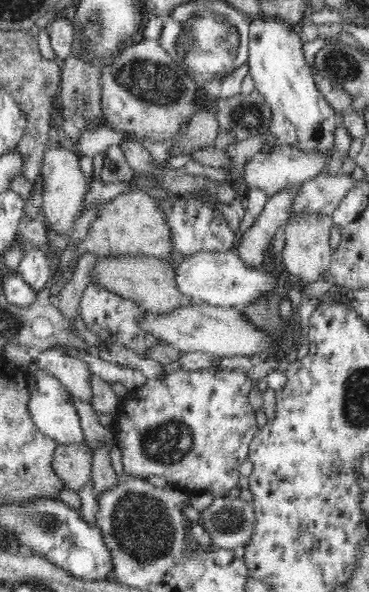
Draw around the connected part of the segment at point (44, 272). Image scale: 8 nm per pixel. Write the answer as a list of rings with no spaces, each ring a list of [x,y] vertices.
[[[32,247],[24,253],[16,273],[30,289],[34,289],[36,294],[41,294],[43,288],[48,286],[47,280],[51,278],[50,259],[43,250]]]

